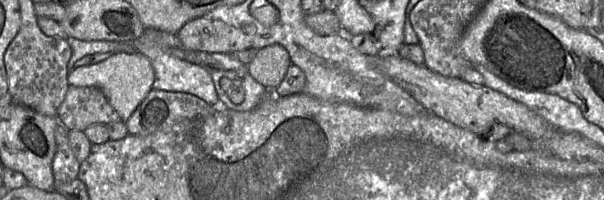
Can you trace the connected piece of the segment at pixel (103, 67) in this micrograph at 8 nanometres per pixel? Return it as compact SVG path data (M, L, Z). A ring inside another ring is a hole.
M123 52L114 53L107 59L93 65L76 67L67 76L70 86L99 88L119 114L120 121L124 123L153 88L154 79L153 67L146 56L140 53Z

